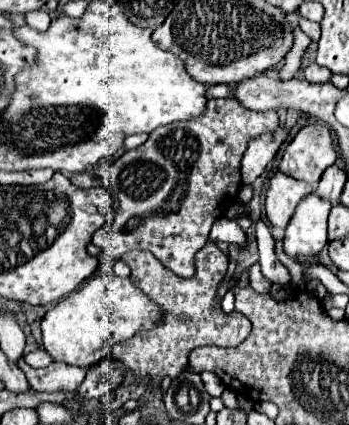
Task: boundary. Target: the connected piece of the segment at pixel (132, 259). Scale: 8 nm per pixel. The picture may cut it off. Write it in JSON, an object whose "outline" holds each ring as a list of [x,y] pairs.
{"outline":[[[206,243],[196,253],[196,275],[190,279],[178,277],[146,251],[130,251],[122,257],[122,261],[132,271],[130,281],[148,293],[156,303],[166,305],[166,323],[150,333],[140,333],[114,345],[111,355],[126,371],[131,371],[138,378],[148,375],[154,386],[159,388],[164,377],[169,376],[174,380],[186,369],[192,349],[202,345],[234,347],[248,337],[252,329],[248,317],[238,311],[226,315],[218,301],[218,285],[228,271],[228,257],[218,249],[216,243]]]}

